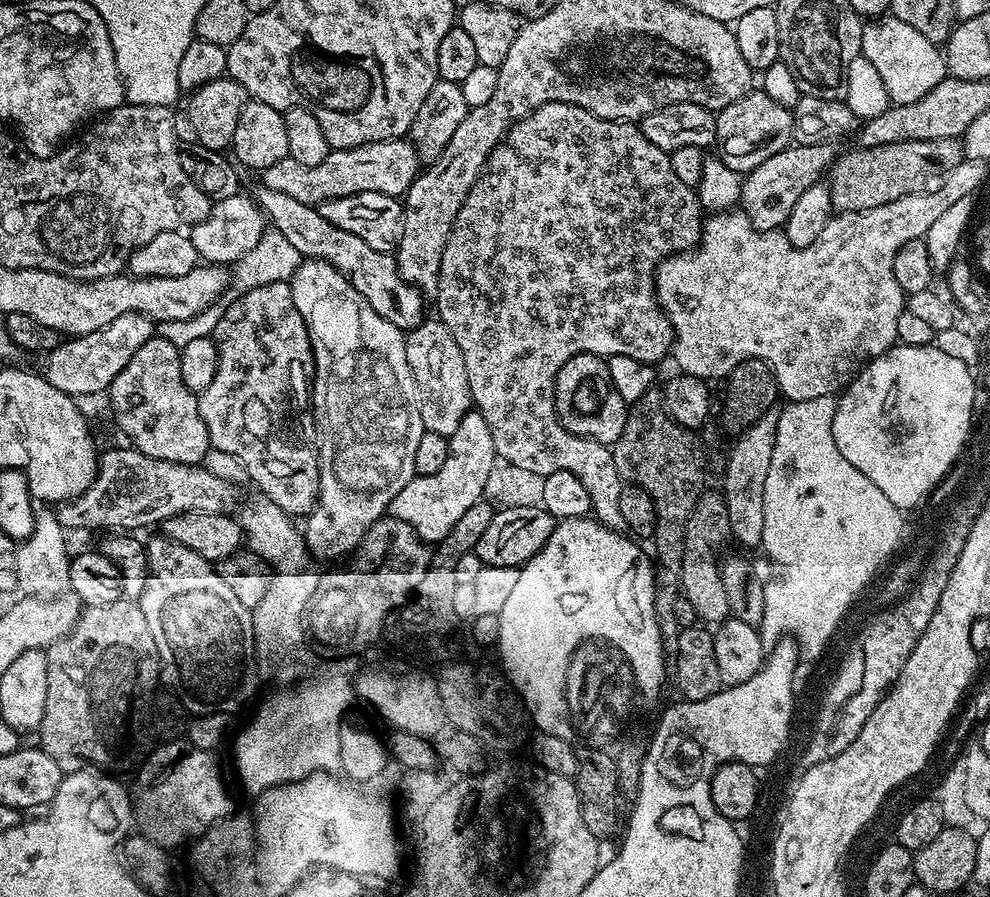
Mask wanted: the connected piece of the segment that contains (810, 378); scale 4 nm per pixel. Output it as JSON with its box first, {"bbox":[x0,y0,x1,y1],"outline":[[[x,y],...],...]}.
{"bbox":[654,176,964,404],"outline":[[[956,176],[956,180],[952,180],[952,184],[948,184],[948,188],[942,190],[933,187],[931,190],[903,196],[894,202],[886,202],[882,206],[874,206],[870,210],[841,212],[833,215],[826,230],[822,230],[822,234],[818,234],[818,238],[814,238],[814,242],[810,242],[810,246],[805,248],[795,248],[790,238],[784,236],[783,231],[758,230],[743,210],[725,210],[709,215],[704,220],[704,231],[700,234],[700,243],[690,252],[677,252],[674,256],[666,257],[656,268],[654,277],[657,301],[672,324],[674,339],[670,356],[671,359],[676,359],[676,364],[680,367],[677,369],[683,375],[697,376],[699,380],[715,382],[719,376],[727,377],[734,370],[734,366],[742,362],[764,360],[772,367],[772,376],[776,380],[779,395],[785,401],[797,404],[823,396],[835,397],[843,393],[844,389],[852,383],[853,378],[864,369],[864,365],[878,358],[897,343],[898,314],[906,311],[906,293],[902,290],[902,286],[898,286],[898,278],[894,278],[894,254],[898,254],[898,250],[902,250],[906,242],[921,239],[930,230],[931,224],[952,205],[953,201],[956,201],[956,197],[960,197],[960,192],[964,192],[964,188],[956,188],[956,184],[960,184],[960,176]]]}

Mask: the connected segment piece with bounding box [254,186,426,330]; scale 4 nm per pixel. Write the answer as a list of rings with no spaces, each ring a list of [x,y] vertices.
[[[263,186],[257,187],[254,199],[264,213],[267,223],[282,232],[298,250],[301,257],[314,260],[324,260],[337,268],[354,288],[366,298],[366,302],[382,318],[389,319],[394,326],[403,330],[417,328],[424,323],[424,300],[421,289],[415,284],[403,280],[396,269],[396,257],[391,251],[372,249],[355,234],[340,230],[326,221],[320,213],[319,207],[298,202],[298,198],[290,198],[287,194],[278,194],[278,190],[270,190]]]

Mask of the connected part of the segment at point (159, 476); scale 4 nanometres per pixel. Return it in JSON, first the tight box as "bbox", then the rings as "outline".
{"bbox":[54,446,238,532],"outline":[[[131,446],[112,448],[99,455],[95,478],[90,485],[74,499],[61,501],[55,507],[57,510],[54,512],[54,518],[61,527],[70,532],[86,528],[108,528],[104,530],[132,532],[136,530],[134,528],[162,524],[165,520],[182,512],[229,513],[237,507],[238,494],[235,488],[237,487],[233,481],[210,473],[202,464],[165,462],[162,459],[150,458],[149,455],[142,454]]]}

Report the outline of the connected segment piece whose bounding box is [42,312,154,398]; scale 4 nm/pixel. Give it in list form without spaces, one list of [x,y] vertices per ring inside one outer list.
[[[127,312],[122,318],[114,318],[110,326],[102,326],[94,330],[94,334],[73,336],[65,339],[51,352],[43,357],[44,372],[42,379],[45,384],[57,388],[73,398],[80,396],[96,396],[107,393],[114,378],[122,374],[126,362],[134,358],[134,354],[147,340],[154,335],[153,321],[146,316],[137,316],[135,312]]]

